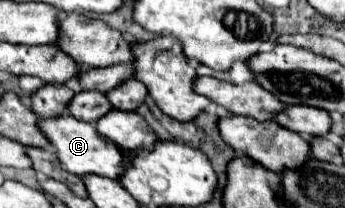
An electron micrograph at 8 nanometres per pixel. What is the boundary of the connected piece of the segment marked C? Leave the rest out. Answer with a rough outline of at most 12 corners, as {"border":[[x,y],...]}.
{"border":[[70,113],[38,117],[62,167],[118,179],[124,151]]}

